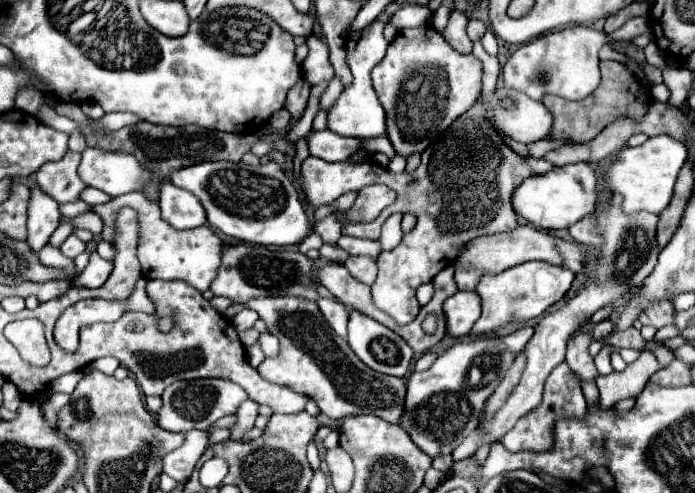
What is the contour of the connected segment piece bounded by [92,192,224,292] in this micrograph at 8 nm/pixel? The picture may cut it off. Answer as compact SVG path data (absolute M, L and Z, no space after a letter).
M130 192L114 198L108 204L94 206L92 210L102 216L102 212L118 212L120 208L130 206L138 212L140 218L140 246L138 246L138 258L142 264L144 278L160 278L160 280L184 280L190 286L196 286L200 292L208 290L214 282L222 254L224 254L224 242L212 232L208 226L200 226L194 230L176 230L164 222L160 216L160 206L156 200L150 200L142 192Z

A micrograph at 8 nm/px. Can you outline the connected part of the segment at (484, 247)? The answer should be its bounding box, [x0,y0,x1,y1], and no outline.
[454,226,562,290]

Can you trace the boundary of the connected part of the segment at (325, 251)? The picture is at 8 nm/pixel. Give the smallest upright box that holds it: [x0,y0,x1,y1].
[320,244,350,264]

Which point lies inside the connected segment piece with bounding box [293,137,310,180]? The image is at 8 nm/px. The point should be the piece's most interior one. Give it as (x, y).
(302, 153)

